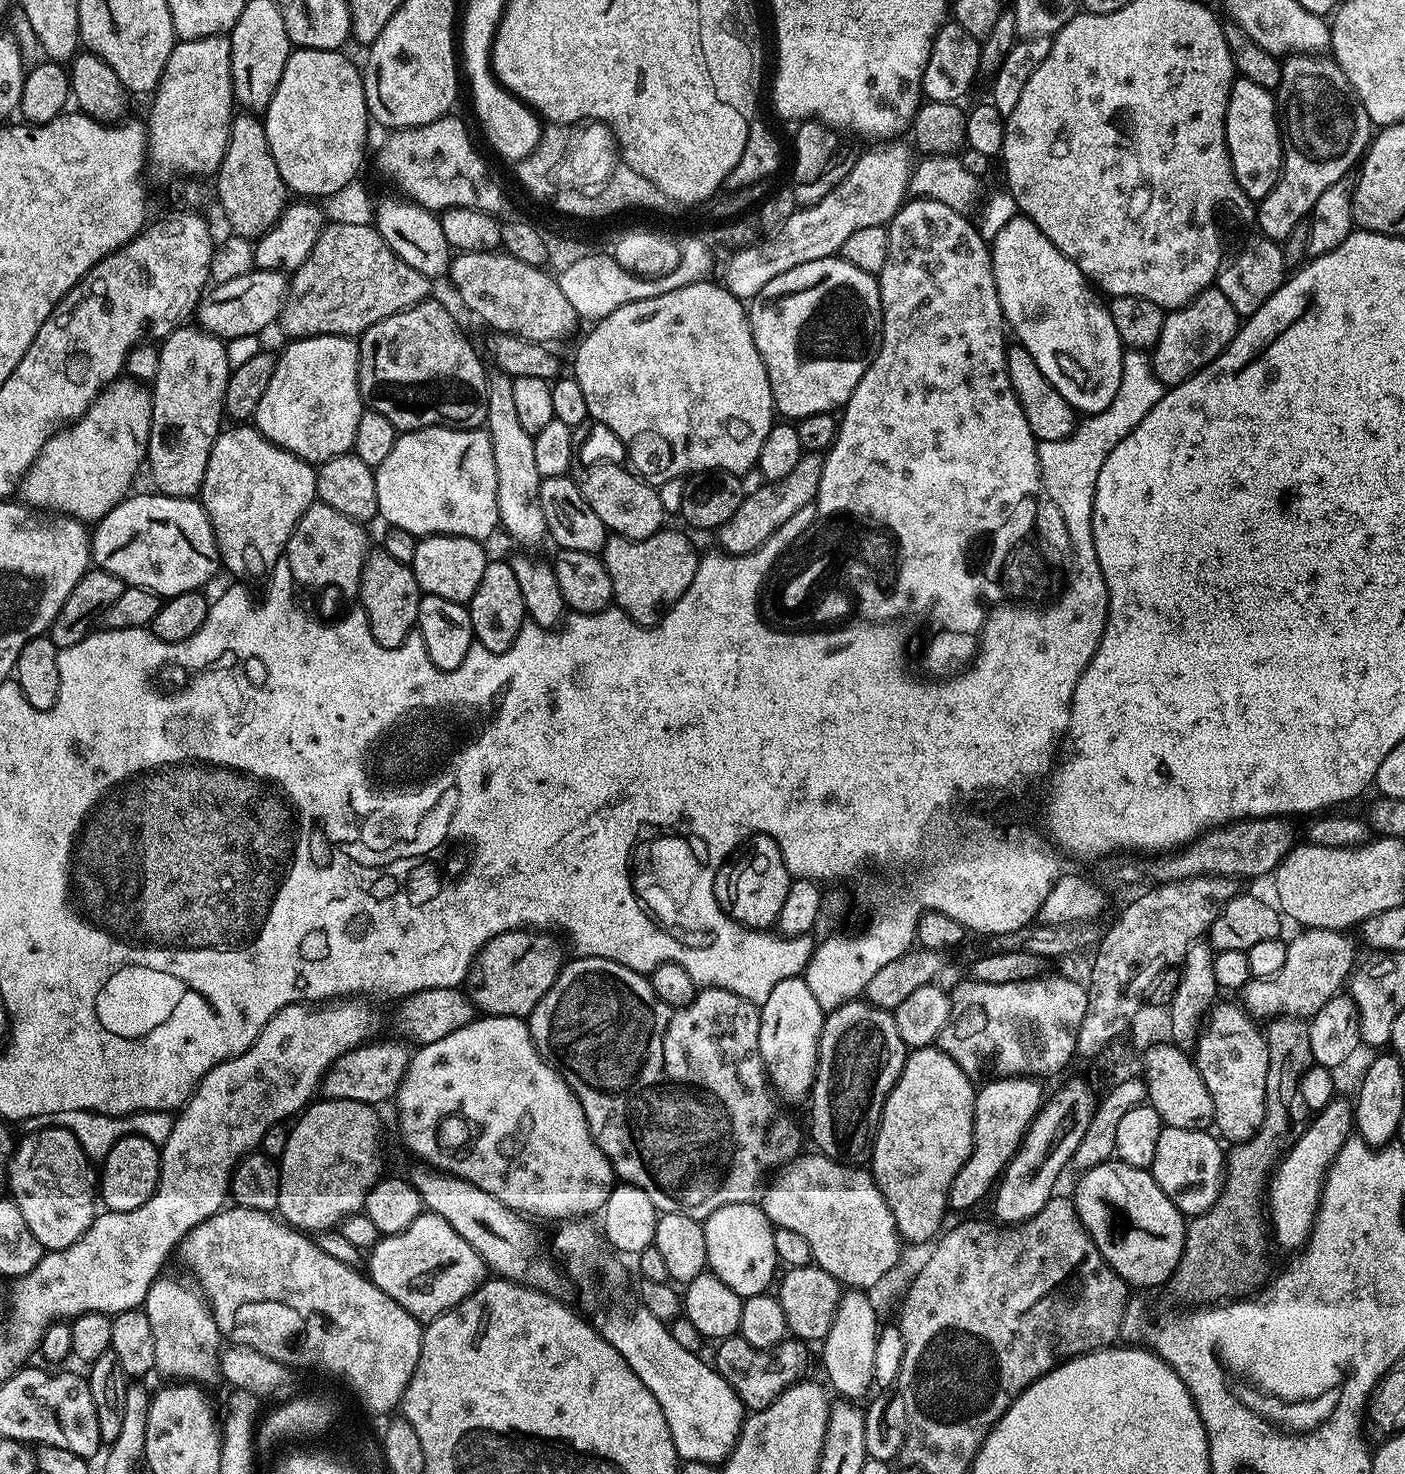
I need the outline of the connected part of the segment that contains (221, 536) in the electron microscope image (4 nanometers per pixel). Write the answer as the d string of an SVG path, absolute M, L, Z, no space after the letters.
M232 426L229 432L228 429L221 431L216 437L210 450L210 462L206 462L206 474L198 499L210 518L223 567L229 568L236 578L264 578L285 555L290 534L294 526L298 526L298 518L302 518L302 514L317 503L316 468L292 452L271 444L254 426Z

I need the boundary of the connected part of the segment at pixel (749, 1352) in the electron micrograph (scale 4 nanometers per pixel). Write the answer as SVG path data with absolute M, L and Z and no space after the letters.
M737 1334L728 1336L715 1345L716 1373L731 1386L736 1396L744 1403L745 1409L760 1412L770 1406L792 1384L801 1379L800 1371L808 1360L808 1352L803 1343L795 1338L785 1338L780 1341L775 1350L754 1348Z

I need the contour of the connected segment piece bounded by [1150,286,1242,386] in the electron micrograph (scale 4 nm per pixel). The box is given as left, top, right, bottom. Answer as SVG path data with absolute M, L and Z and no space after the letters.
M1215 286L1200 292L1181 308L1171 309L1162 322L1162 332L1158 334L1156 345L1150 349L1156 378L1166 386L1186 382L1186 378L1214 362L1214 358L1226 350L1229 342L1236 337L1236 330L1241 323L1241 317L1236 315L1234 306L1230 306L1226 294L1222 294L1222 290Z

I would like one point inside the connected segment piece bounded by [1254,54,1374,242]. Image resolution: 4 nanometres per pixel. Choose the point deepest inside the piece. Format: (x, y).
(1324, 130)

